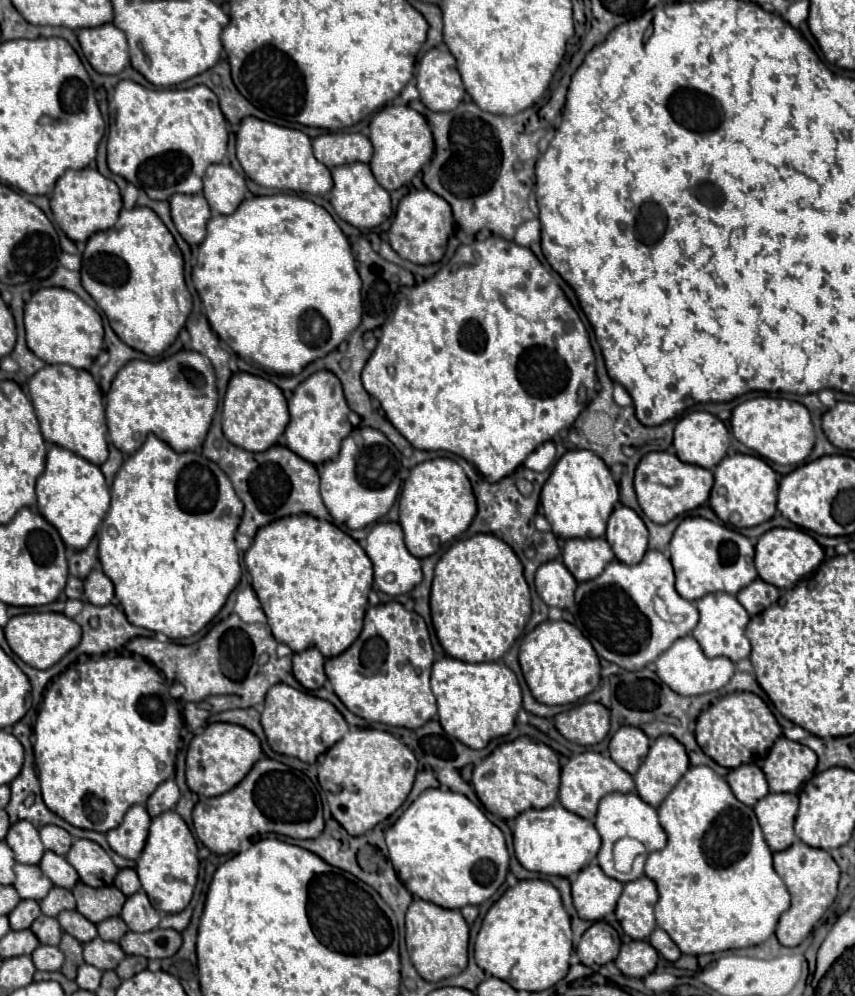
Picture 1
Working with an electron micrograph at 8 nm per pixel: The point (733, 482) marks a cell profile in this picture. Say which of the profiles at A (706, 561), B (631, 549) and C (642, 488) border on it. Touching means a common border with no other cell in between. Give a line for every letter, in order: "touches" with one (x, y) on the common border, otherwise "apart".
A: touches (728, 525)
B: apart
C: touches (711, 487)

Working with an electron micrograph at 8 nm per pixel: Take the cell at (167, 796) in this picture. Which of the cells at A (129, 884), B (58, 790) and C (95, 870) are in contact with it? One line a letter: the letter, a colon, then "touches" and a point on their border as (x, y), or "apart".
A: apart
B: touches (156, 788)
C: apart

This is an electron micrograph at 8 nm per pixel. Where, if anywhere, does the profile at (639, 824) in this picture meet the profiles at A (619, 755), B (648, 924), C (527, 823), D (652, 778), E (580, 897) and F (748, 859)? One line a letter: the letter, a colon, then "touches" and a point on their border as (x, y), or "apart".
A: apart
B: touches (633, 879)
C: touches (599, 836)
D: touches (644, 800)
E: touches (606, 873)
F: touches (662, 829)

